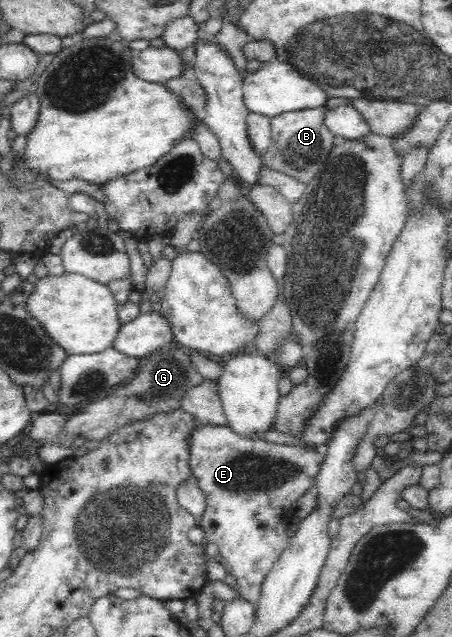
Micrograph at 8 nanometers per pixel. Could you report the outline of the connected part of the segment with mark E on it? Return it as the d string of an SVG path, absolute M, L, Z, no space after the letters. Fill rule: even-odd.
M199 424L188 437L189 463L192 474L203 492L206 506L198 522L204 538L217 544L219 559L237 579L237 594L251 603L260 598L262 583L271 567L283 555L289 543L285 515L293 511L293 505L308 490L315 490L315 482L325 451L306 450L295 445L277 444L258 438L235 434L228 425Z

